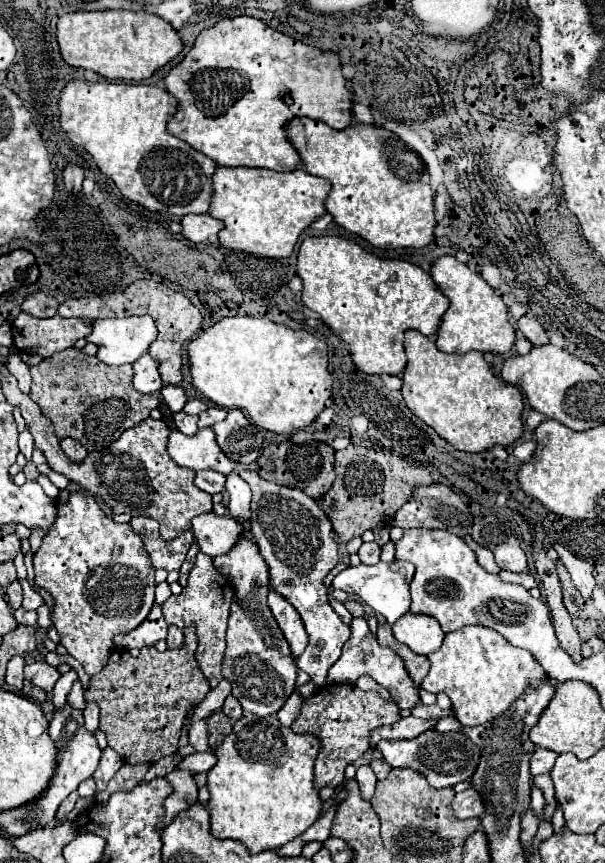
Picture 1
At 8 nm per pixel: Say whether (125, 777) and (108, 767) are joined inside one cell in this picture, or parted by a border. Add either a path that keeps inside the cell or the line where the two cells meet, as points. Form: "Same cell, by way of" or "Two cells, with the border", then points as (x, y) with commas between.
Two cells, with the border (98, 792), (104, 791), (107, 788), (109, 781), (115, 776), (115, 773), (117, 773), (117, 771), (121, 769), (121, 767), (124, 765), (124, 762)

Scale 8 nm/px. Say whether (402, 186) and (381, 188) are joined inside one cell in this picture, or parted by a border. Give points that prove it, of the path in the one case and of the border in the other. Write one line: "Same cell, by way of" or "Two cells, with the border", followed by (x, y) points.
Same cell, by way of (391, 182)

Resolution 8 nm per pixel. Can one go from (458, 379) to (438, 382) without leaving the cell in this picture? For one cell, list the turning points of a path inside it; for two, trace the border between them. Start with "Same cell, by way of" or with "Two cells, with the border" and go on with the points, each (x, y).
Same cell, by way of (459, 389)

